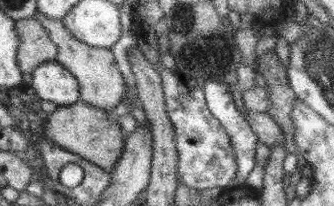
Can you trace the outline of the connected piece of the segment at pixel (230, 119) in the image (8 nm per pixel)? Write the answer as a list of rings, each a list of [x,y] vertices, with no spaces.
[[[208,80],[205,92],[213,115],[229,130],[233,144],[236,146],[240,170],[237,175],[239,185],[249,184],[249,176],[257,166],[257,146],[260,138],[248,118],[243,115],[236,104],[229,82]]]

